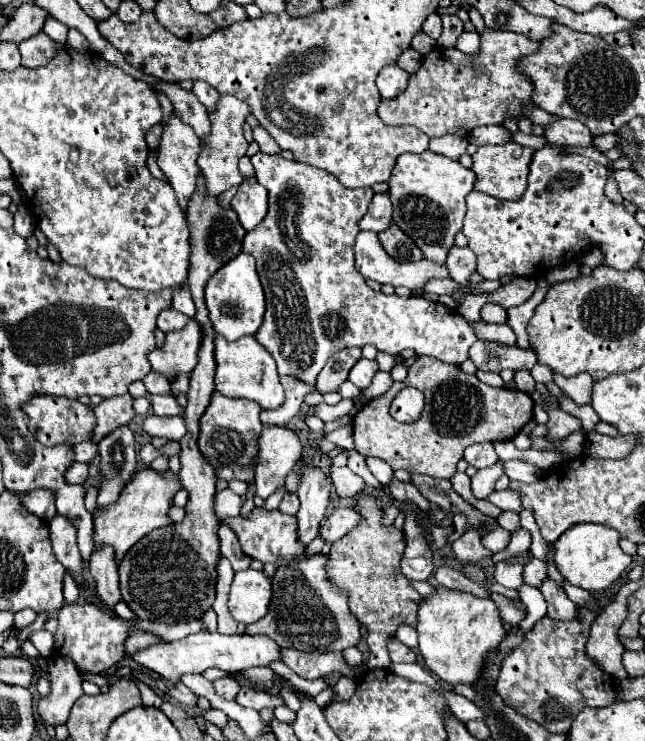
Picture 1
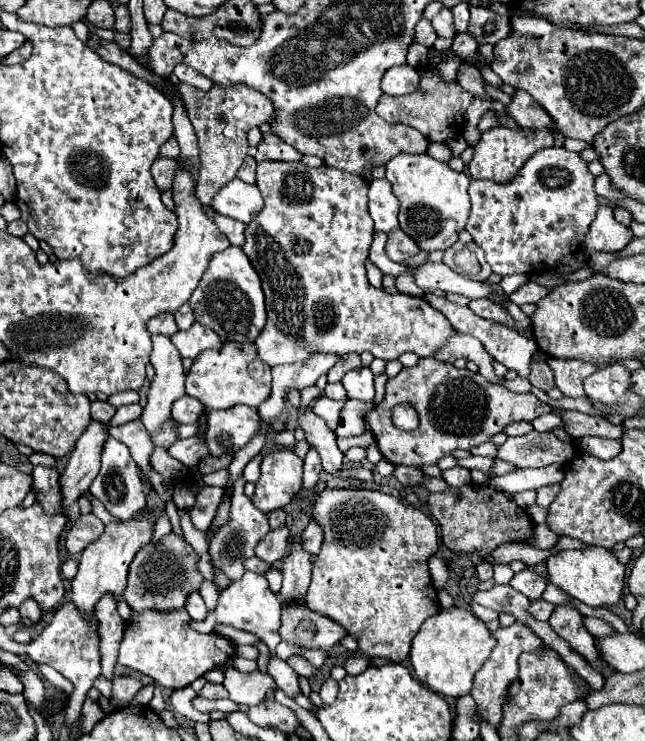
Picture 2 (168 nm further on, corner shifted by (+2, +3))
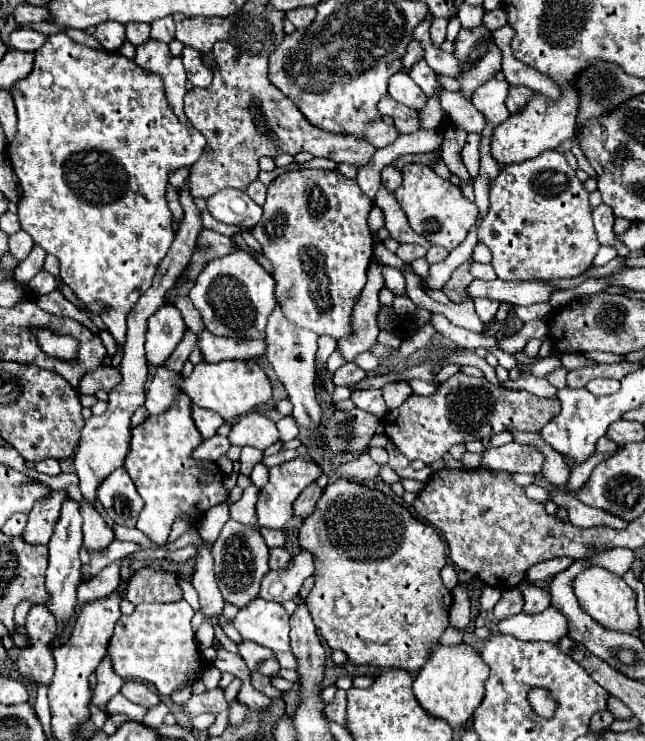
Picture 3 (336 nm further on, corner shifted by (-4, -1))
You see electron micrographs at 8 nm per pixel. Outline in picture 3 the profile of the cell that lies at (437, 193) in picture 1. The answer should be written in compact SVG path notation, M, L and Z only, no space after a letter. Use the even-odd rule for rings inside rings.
M407 164L403 168L403 184L395 190L395 198L415 232L427 238L431 244L443 246L447 250L457 248L467 238L469 228L477 220L477 206L465 200L457 186L439 178L425 164Z

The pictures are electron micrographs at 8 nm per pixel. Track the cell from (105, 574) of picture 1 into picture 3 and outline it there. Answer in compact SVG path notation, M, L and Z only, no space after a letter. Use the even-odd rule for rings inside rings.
M109 656L101 662L101 666L97 668L95 674L97 674L97 686L95 686L91 704L107 714L107 702L121 690L123 680L117 678L117 674L113 672L113 668L109 664Z

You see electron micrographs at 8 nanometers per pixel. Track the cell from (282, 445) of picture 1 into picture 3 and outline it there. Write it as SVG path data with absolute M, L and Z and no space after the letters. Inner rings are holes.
M295 458L295 460L289 460L289 462L283 462L279 466L269 468L269 482L261 488L259 500L257 500L259 524L265 526L265 528L279 528L279 530L283 530L285 524L289 522L289 518L293 516L293 502L319 476L323 476L321 466L315 464L313 460L307 460L307 458Z

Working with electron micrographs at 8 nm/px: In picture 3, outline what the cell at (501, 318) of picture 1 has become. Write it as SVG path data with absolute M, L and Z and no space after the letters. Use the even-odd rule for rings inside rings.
M473 298L475 302L475 310L477 310L477 316L483 320L483 322L491 322L495 318L495 312L499 308L499 302L497 300L489 300L489 298Z

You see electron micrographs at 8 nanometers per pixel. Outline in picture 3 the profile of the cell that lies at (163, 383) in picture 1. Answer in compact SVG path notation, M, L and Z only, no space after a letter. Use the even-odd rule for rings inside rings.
M161 306L147 324L147 360L153 366L161 366L175 346L183 340L185 322L181 320L181 312L175 306Z

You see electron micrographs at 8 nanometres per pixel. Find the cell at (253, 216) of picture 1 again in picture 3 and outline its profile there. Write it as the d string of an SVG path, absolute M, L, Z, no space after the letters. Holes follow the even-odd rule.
M225 188L205 198L211 216L223 224L239 224L245 228L257 226L261 220L261 206L257 206L247 192L237 192L235 188Z

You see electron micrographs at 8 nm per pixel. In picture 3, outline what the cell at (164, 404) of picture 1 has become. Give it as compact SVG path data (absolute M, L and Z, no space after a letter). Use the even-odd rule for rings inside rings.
M193 406L193 420L195 420L195 426L199 428L203 438L215 436L217 428L223 424L221 416L217 416L215 412L209 412L205 408L197 408L197 406Z

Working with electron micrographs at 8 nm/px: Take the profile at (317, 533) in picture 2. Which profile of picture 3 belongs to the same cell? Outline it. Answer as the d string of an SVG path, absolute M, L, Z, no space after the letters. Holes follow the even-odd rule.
M299 552L283 570L271 570L265 574L265 580L261 582L259 596L263 600L273 600L283 604L285 600L293 600L305 578L313 574L313 556L309 552Z

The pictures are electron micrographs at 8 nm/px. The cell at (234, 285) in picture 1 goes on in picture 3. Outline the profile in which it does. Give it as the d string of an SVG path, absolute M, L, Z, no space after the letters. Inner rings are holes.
M237 250L225 258L211 260L195 286L189 292L193 304L203 316L203 324L217 336L265 336L265 324L275 304L275 280L265 268L243 250Z

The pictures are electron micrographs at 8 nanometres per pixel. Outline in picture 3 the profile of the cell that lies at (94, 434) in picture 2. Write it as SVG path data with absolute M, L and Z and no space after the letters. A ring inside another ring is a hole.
M53 490L49 500L41 500L41 504L33 506L33 510L29 512L27 526L21 532L21 538L27 544L47 544L51 540L63 500L67 500L67 494L63 490L61 492Z

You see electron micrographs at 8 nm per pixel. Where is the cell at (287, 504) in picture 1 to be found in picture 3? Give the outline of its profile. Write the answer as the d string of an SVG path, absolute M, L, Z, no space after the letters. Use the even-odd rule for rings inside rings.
M261 528L261 536L265 540L265 544L269 548L279 548L285 544L285 534L281 530L269 530L269 528Z

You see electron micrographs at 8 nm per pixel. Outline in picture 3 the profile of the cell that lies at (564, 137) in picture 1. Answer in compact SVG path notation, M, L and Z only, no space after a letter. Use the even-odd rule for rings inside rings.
M509 86L509 94L507 94L507 100L505 100L505 106L507 110L513 114L513 112L519 112L523 108L523 104L529 102L529 96L533 92L525 86Z

